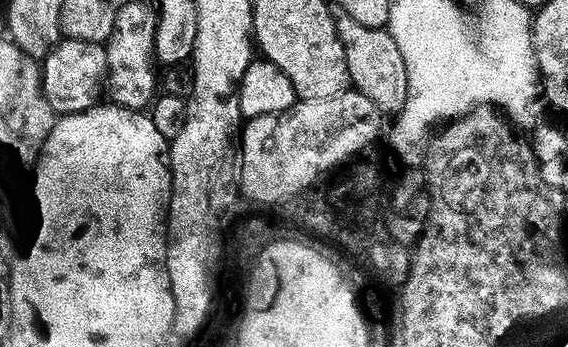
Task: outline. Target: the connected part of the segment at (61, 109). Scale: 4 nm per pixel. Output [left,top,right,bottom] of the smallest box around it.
[42,39,109,114]

